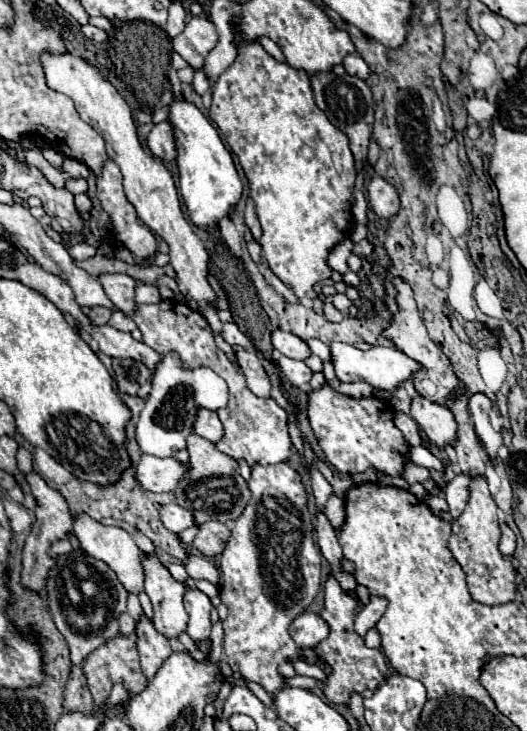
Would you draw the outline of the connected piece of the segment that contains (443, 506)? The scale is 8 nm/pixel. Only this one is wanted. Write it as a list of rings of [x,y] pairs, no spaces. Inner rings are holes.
[[[429,495],[425,501],[435,515],[448,511],[448,504],[445,499],[435,495]]]

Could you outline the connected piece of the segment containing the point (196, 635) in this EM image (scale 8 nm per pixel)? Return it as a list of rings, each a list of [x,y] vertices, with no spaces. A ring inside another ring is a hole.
[[[186,589],[184,593],[184,607],[190,615],[188,621],[188,629],[186,633],[198,643],[198,641],[208,641],[210,639],[210,611],[212,611],[212,603],[210,599],[198,591],[198,589]]]

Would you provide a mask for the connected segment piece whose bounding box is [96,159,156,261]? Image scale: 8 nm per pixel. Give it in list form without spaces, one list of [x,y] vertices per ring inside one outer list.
[[[106,161],[100,175],[96,175],[96,197],[100,199],[100,205],[104,211],[108,211],[110,219],[112,219],[112,235],[114,235],[114,243],[118,247],[126,247],[138,261],[150,261],[150,257],[156,255],[156,237],[152,235],[152,231],[138,219],[134,207],[130,205],[130,201],[126,199],[124,191],[122,191],[122,173],[118,169],[118,165],[114,165],[114,161]]]

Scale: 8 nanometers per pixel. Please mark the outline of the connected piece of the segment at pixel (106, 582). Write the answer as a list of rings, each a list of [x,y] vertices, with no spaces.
[[[76,551],[58,557],[56,567],[50,571],[46,589],[48,589],[48,605],[52,619],[58,631],[66,637],[74,663],[64,693],[64,709],[66,713],[74,711],[90,713],[90,709],[94,709],[94,701],[86,687],[86,679],[82,675],[82,659],[98,645],[102,645],[106,639],[118,633],[116,619],[122,611],[126,611],[128,591],[122,587],[122,583],[116,579],[116,573],[104,561],[98,561],[86,553],[76,553]]]

